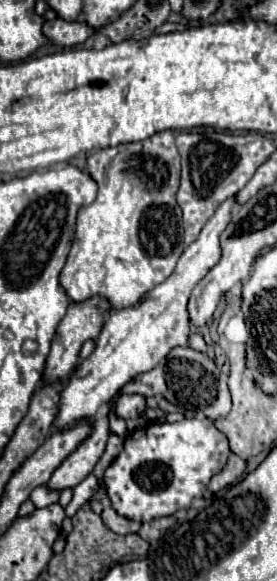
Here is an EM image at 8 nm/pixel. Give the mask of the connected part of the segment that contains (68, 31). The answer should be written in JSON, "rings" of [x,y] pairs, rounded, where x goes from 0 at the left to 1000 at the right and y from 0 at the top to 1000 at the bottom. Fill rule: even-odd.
{"rings":[[[195,33],[159,40],[159,60],[224,77],[224,81],[260,81],[282,74],[303,74],[318,64],[339,60],[339,46],[296,36],[238,36],[238,33]]]}

